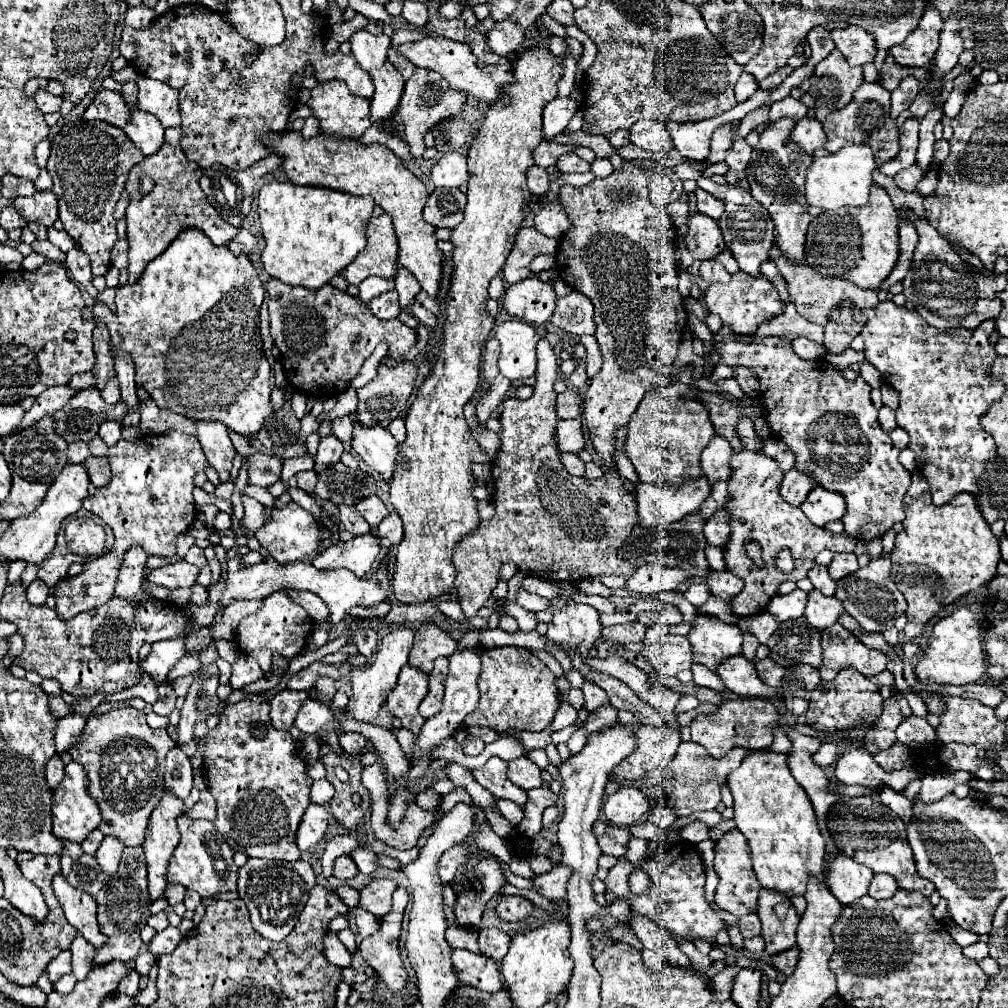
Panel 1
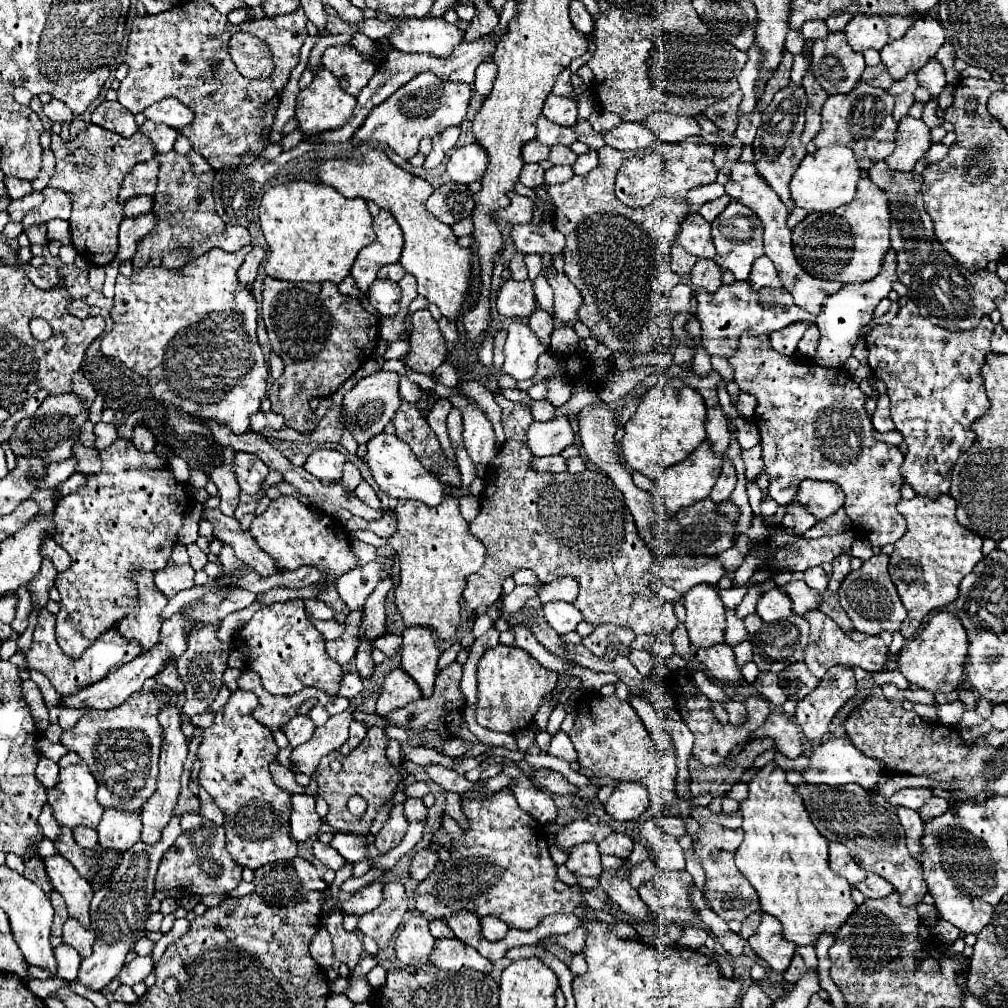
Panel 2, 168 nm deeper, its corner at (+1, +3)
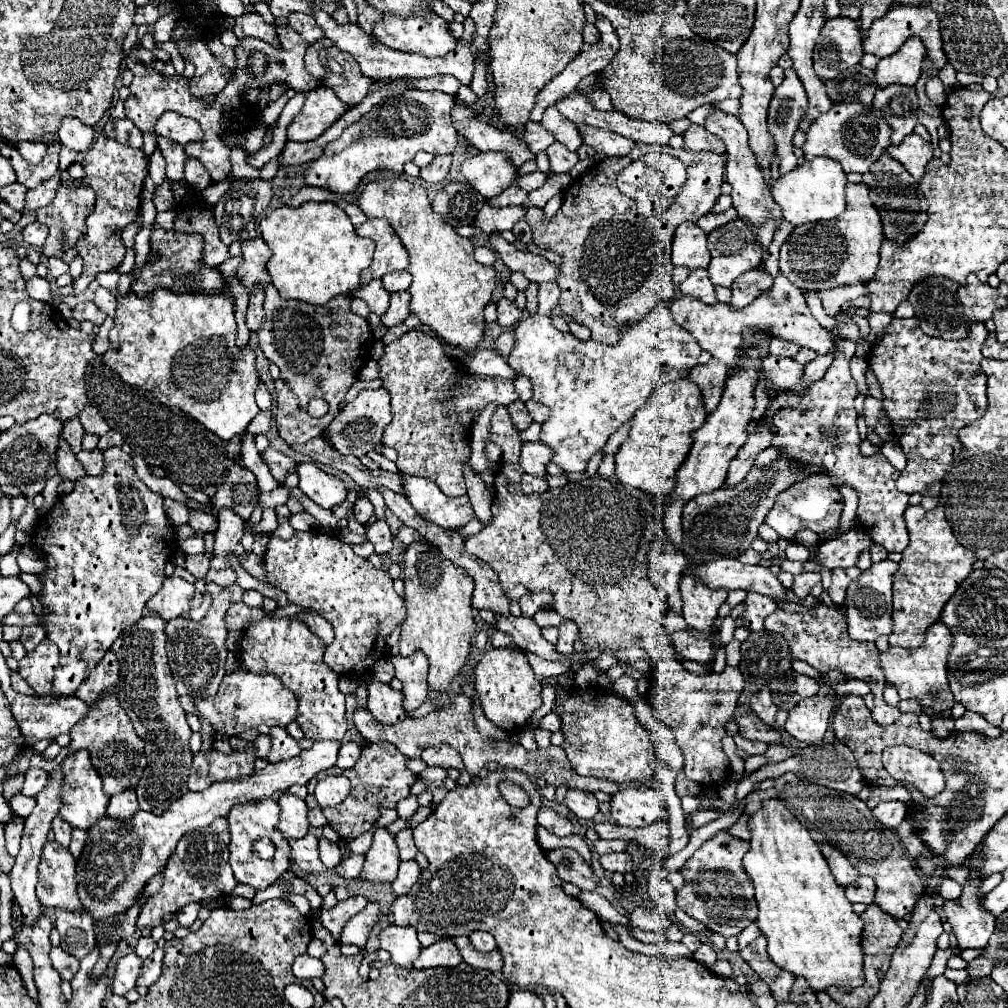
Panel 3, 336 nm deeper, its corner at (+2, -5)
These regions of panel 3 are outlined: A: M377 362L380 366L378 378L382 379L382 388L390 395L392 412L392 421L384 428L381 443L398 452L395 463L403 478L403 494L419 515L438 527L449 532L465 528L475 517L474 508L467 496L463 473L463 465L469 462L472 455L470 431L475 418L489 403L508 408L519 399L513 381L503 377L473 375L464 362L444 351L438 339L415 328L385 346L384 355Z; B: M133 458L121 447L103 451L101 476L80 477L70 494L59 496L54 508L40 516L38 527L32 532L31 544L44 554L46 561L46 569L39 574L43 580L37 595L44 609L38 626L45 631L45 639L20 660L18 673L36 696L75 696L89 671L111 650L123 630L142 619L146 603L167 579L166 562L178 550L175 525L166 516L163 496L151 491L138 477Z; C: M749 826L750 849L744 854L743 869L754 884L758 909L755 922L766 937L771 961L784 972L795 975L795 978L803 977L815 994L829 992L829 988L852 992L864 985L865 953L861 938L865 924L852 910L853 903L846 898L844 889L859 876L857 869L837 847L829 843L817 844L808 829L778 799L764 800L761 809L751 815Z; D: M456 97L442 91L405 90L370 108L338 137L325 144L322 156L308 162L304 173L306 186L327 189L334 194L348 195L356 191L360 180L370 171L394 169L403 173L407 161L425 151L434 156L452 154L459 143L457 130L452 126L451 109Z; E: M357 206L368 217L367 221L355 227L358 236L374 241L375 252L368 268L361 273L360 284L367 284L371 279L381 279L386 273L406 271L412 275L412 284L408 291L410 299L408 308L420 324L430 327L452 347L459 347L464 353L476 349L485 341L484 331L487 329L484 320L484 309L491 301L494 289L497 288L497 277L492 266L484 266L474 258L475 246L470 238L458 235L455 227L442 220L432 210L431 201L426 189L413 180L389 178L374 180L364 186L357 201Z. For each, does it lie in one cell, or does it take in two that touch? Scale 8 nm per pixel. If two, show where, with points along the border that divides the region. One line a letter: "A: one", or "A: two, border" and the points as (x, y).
A: two, border (399, 472), (427, 478), (448, 496), (466, 495)
B: two, border (45, 638), (49, 638), (58, 650), (58, 664), (51, 679), (50, 694)
C: two, border (819, 844), (819, 851), (827, 863), (831, 875), (843, 886)
D: one
E: two, border (368, 218), (383, 218), (391, 226), (408, 254), (408, 264), (405, 270)

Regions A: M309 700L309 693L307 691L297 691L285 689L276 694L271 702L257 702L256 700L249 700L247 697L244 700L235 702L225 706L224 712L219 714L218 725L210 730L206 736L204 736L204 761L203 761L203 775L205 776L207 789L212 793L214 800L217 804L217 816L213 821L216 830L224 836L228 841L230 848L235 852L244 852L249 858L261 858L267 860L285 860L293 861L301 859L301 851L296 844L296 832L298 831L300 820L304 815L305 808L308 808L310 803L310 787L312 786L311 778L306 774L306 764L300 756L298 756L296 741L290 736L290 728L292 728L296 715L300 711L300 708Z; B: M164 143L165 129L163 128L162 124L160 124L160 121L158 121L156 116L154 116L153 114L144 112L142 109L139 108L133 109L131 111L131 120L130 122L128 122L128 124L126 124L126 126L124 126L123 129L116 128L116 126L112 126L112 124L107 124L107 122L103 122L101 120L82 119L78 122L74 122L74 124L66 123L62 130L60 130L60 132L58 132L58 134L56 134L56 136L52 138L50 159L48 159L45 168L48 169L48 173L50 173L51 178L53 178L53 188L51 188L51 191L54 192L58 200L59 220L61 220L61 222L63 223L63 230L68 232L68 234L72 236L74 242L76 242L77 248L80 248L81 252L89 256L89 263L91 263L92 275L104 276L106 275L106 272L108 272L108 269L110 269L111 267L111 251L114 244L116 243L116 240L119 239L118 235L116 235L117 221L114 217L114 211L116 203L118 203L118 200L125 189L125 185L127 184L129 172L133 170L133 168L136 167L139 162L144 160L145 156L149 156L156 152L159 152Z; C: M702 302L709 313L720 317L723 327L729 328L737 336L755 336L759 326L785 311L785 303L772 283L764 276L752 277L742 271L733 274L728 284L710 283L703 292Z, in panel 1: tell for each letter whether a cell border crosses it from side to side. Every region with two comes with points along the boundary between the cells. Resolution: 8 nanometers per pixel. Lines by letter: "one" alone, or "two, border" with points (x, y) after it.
A: two, border (269, 702), (268, 719), (270, 723), (277, 730), (288, 731)
B: two, border (123, 129), (123, 132), (133, 145), (145, 155)
C: one

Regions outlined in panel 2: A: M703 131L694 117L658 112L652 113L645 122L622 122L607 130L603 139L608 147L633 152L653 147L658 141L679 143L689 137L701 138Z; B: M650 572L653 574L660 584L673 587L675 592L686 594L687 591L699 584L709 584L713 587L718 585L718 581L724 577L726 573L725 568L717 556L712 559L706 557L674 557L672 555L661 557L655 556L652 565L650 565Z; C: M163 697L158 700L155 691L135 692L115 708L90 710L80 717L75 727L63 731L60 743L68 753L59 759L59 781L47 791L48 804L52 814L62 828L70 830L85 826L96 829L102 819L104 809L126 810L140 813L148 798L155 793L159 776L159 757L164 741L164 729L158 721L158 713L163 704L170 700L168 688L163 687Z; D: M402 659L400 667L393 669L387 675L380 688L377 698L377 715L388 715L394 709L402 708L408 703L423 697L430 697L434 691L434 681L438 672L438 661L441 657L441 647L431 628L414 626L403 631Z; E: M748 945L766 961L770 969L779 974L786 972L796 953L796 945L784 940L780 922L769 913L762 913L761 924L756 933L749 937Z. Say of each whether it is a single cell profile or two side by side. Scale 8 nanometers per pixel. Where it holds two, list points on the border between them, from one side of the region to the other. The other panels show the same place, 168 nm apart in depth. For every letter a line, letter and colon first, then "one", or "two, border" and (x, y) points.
A: two, border (643, 124), (652, 131), (660, 140)
B: one
C: two, border (68, 752), (75, 752), (86, 764), (88, 771), (97, 783), (96, 801), (104, 808)
D: two, border (400, 667), (413, 679), (423, 696)
E: one

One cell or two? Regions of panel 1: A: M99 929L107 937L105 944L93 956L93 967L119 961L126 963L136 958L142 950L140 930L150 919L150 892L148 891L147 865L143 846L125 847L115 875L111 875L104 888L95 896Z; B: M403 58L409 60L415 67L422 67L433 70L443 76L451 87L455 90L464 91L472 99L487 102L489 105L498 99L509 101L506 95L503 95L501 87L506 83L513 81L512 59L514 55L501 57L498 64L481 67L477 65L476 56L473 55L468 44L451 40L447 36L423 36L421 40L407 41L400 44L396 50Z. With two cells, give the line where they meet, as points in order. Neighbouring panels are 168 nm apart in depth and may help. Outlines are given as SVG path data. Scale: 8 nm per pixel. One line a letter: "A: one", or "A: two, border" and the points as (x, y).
A: one
B: one

